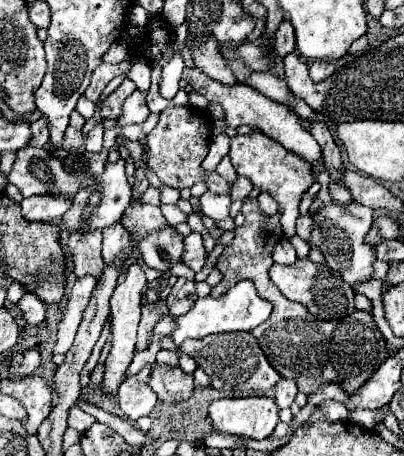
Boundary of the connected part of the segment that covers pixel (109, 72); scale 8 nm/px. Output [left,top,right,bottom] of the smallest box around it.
[85,60,131,102]

